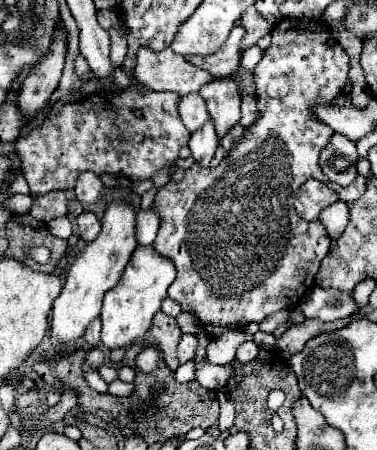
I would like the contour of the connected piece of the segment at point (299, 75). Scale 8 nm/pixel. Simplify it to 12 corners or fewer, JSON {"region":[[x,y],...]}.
{"region":[[279,23],[255,127],[161,187],[167,295],[211,337],[297,307],[331,247],[295,215],[351,59]]}

